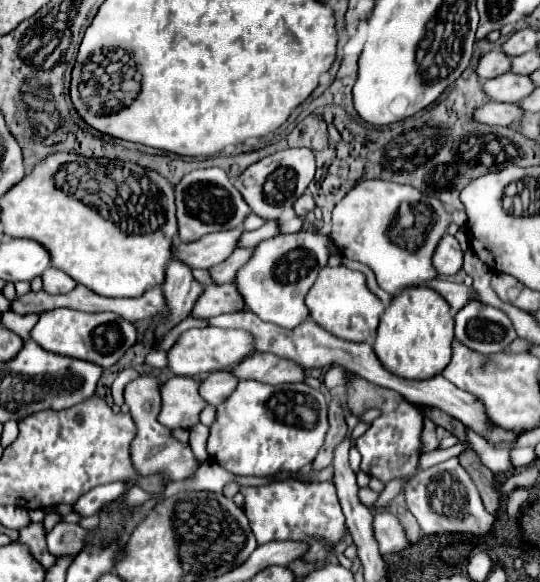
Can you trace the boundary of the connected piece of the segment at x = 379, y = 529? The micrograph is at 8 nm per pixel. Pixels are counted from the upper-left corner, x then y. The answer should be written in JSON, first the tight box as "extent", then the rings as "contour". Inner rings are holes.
{"extent":[373,512,409,554],"contour":[[[389,512],[375,514],[375,518],[373,518],[373,536],[377,540],[377,546],[379,546],[381,554],[395,554],[395,552],[403,550],[405,546],[409,546],[409,540],[405,536],[403,526]]]}

